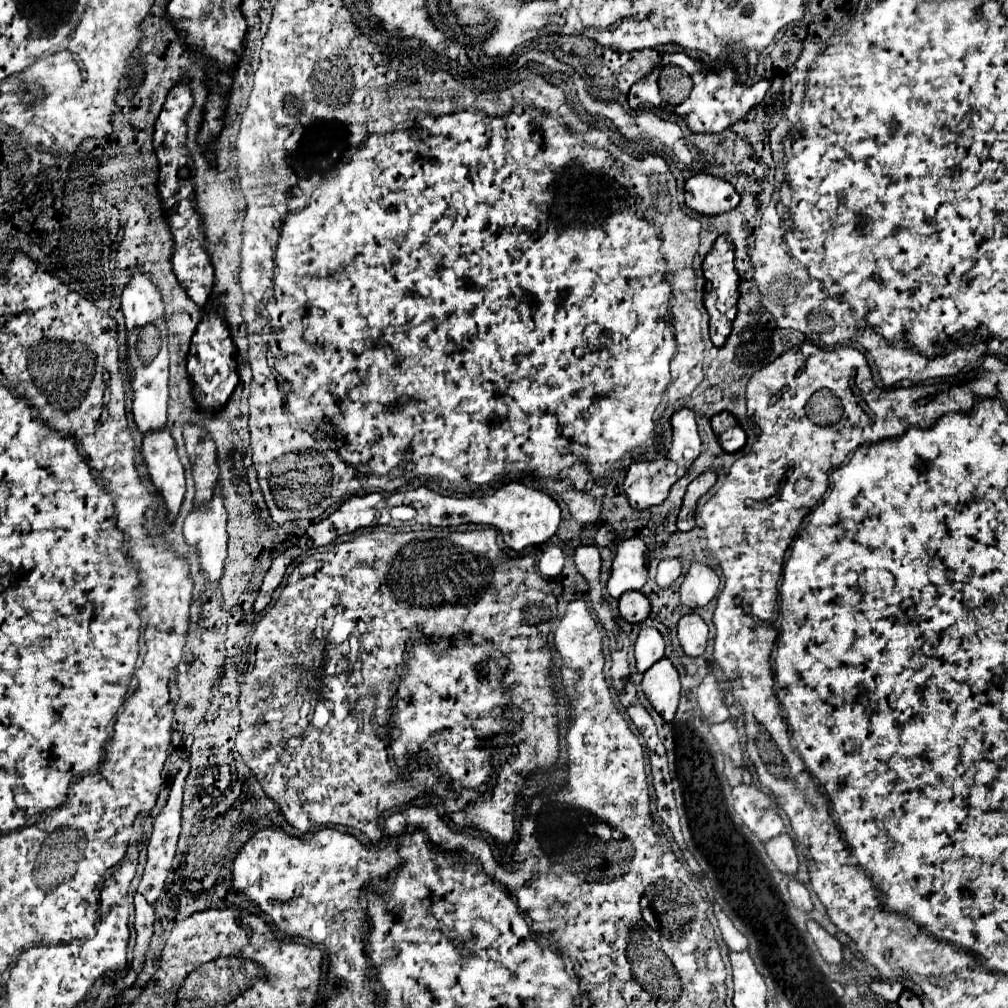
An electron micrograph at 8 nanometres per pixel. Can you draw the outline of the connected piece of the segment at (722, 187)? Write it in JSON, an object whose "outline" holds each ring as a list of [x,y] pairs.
{"outline":[[[698,173],[686,181],[686,205],[700,215],[720,215],[736,209],[740,195],[728,181]]]}

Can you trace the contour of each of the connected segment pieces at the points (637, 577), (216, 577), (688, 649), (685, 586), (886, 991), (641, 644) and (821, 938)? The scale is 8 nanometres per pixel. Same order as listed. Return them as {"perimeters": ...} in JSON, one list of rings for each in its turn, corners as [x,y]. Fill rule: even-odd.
{"perimeters":[[[[640,539],[620,541],[612,573],[608,579],[608,593],[618,599],[626,591],[640,591],[648,579],[646,571],[646,545]]],[[[216,485],[214,499],[204,509],[194,509],[184,519],[184,539],[198,551],[200,569],[208,577],[210,585],[216,585],[222,577],[226,559],[226,519],[228,513],[222,505],[222,495]]],[[[686,615],[678,623],[678,639],[688,657],[700,657],[706,649],[708,627],[700,615]]],[[[694,563],[684,575],[684,583],[680,587],[682,605],[690,609],[708,605],[708,601],[718,593],[718,585],[718,575],[706,563]]],[[[872,981],[870,989],[876,997],[882,997],[884,1001],[890,1001],[890,1003],[896,1003],[900,999],[900,993],[904,991],[900,983],[884,983],[884,981]]],[[[644,627],[638,635],[638,639],[636,639],[634,655],[636,655],[638,673],[646,673],[646,669],[650,665],[654,665],[656,661],[660,661],[664,657],[664,639],[662,639],[662,635],[652,627]]],[[[808,921],[808,931],[824,961],[832,965],[842,965],[842,945],[814,921]]]]}

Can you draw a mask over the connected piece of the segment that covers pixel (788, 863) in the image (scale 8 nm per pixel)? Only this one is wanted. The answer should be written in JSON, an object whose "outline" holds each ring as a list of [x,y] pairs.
{"outline":[[[782,833],[782,835],[774,837],[772,841],[768,841],[766,843],[766,853],[768,853],[770,861],[776,865],[776,869],[780,869],[780,873],[786,873],[788,877],[796,875],[798,857],[796,857],[792,839],[786,833]]]}

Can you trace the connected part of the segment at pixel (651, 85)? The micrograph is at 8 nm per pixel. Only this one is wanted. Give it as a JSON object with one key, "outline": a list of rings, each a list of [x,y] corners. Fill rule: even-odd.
{"outline":[[[654,69],[650,75],[640,79],[628,93],[628,101],[632,109],[640,107],[660,107],[660,95],[658,95],[658,69]]]}

